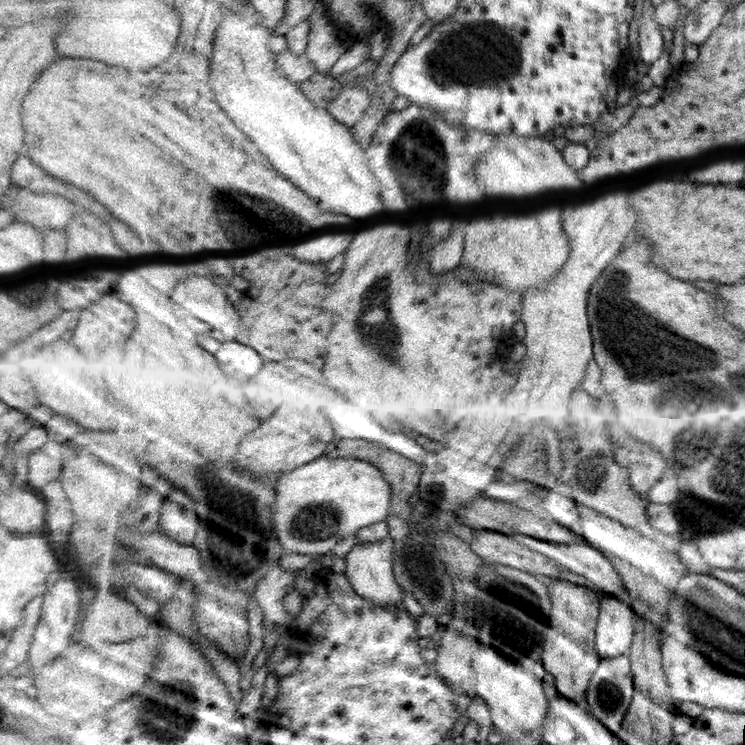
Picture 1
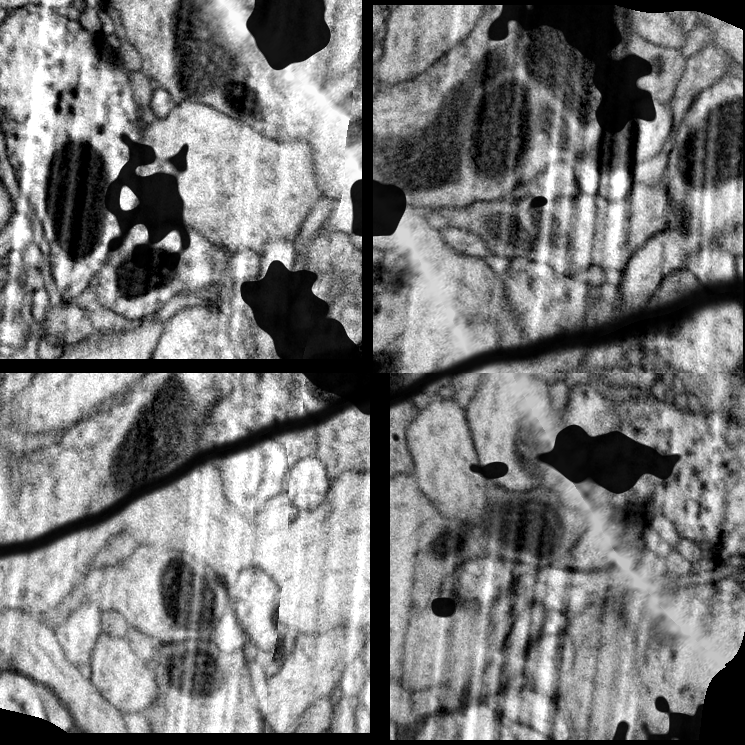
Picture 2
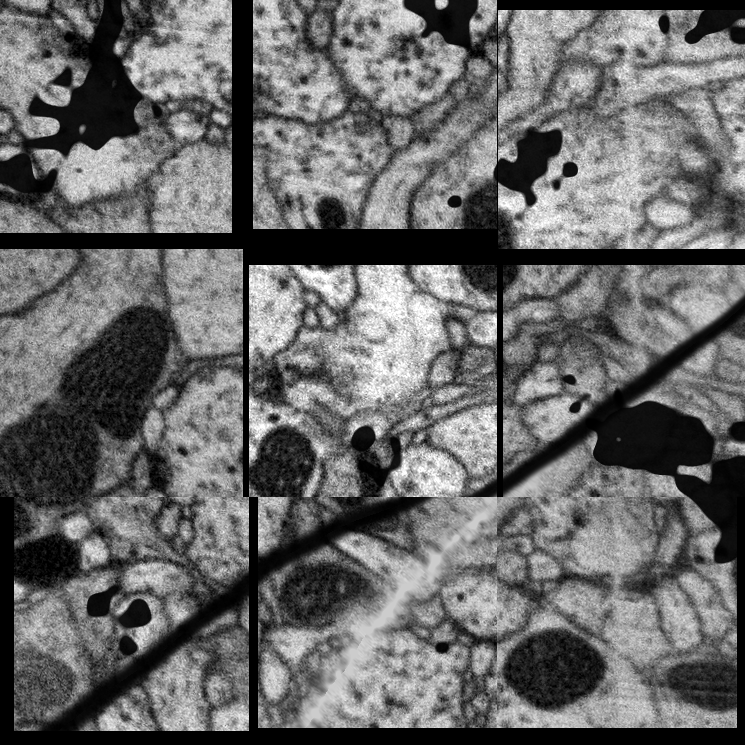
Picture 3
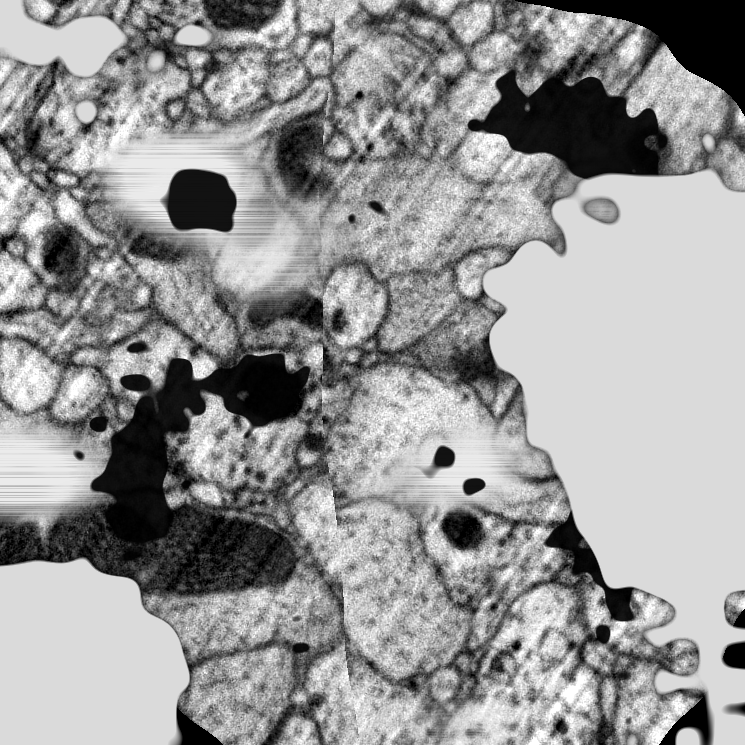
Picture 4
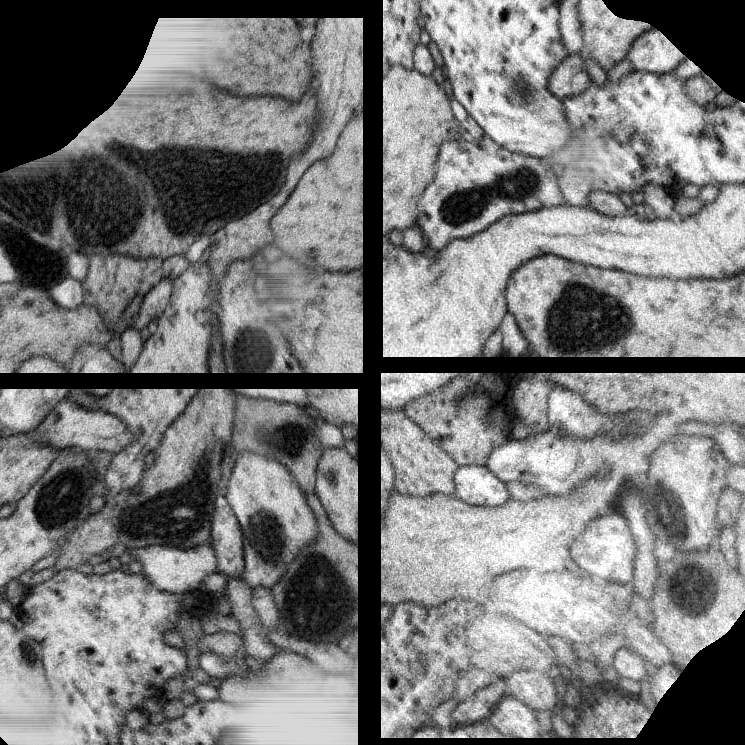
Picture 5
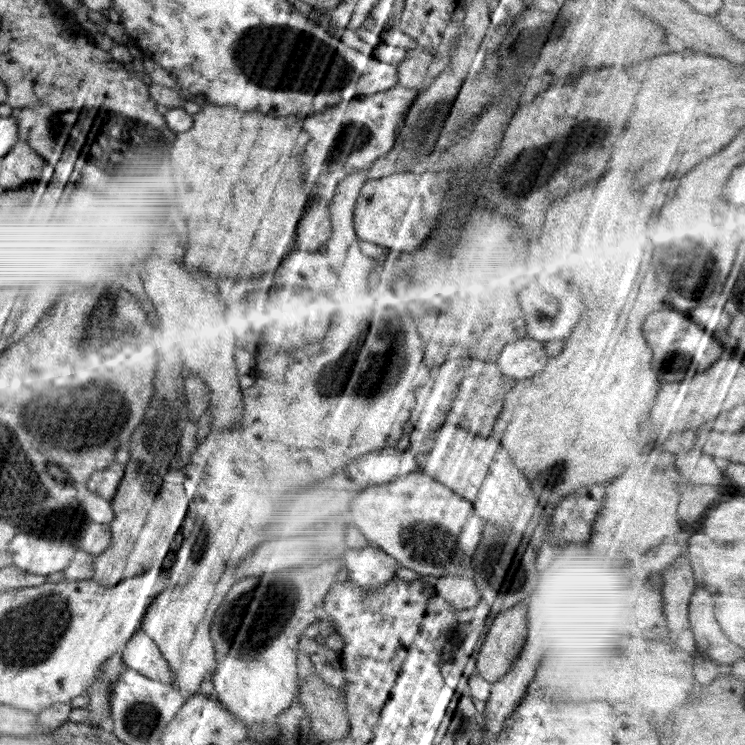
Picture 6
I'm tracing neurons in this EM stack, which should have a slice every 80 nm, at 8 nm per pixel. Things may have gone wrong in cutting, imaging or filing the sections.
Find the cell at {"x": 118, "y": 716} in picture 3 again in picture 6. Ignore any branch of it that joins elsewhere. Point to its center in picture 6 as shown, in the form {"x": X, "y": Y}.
{"x": 204, "y": 728}

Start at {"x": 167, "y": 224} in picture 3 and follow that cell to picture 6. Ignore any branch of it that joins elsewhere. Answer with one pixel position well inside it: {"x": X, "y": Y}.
{"x": 238, "y": 178}

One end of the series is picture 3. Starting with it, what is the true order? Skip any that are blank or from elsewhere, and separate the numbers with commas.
3, 4, 5, 1, 2, 6

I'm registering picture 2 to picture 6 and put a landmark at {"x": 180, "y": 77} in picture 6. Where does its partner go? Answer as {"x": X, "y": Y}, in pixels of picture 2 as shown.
{"x": 119, "y": 92}

